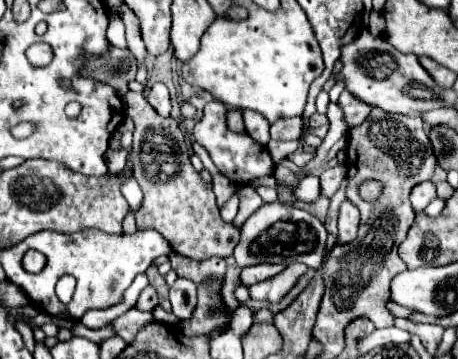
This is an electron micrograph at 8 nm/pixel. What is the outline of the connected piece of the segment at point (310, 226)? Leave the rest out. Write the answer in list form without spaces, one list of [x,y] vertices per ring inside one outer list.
[[[274,201],[274,203],[262,205],[242,225],[240,243],[234,249],[234,257],[240,267],[258,265],[258,263],[280,263],[280,265],[304,263],[312,269],[318,269],[322,263],[326,237],[328,237],[326,227],[314,215],[310,215],[308,211],[304,211],[296,205],[286,205],[282,201]]]

